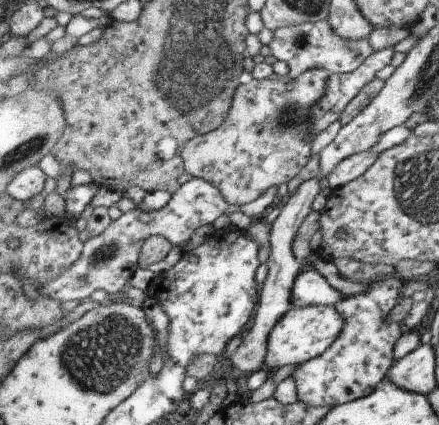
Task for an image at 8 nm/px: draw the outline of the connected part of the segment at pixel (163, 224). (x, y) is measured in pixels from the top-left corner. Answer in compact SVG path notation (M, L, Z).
M192 178L182 184L170 199L170 203L158 211L135 210L123 213L122 217L113 220L98 236L85 242L80 259L60 278L44 286L38 293L42 296L54 298L56 302L82 301L88 299L96 289L103 289L109 294L118 293L128 287L128 281L134 277L138 269L139 259L144 242L152 236L164 236L170 243L180 247L182 243L189 243L195 239L198 227L206 223L214 223L220 215L242 212L248 217L259 218L266 209L274 206L278 198L278 186L267 189L257 200L247 204L234 205L225 199L218 189L210 187L208 180Z

